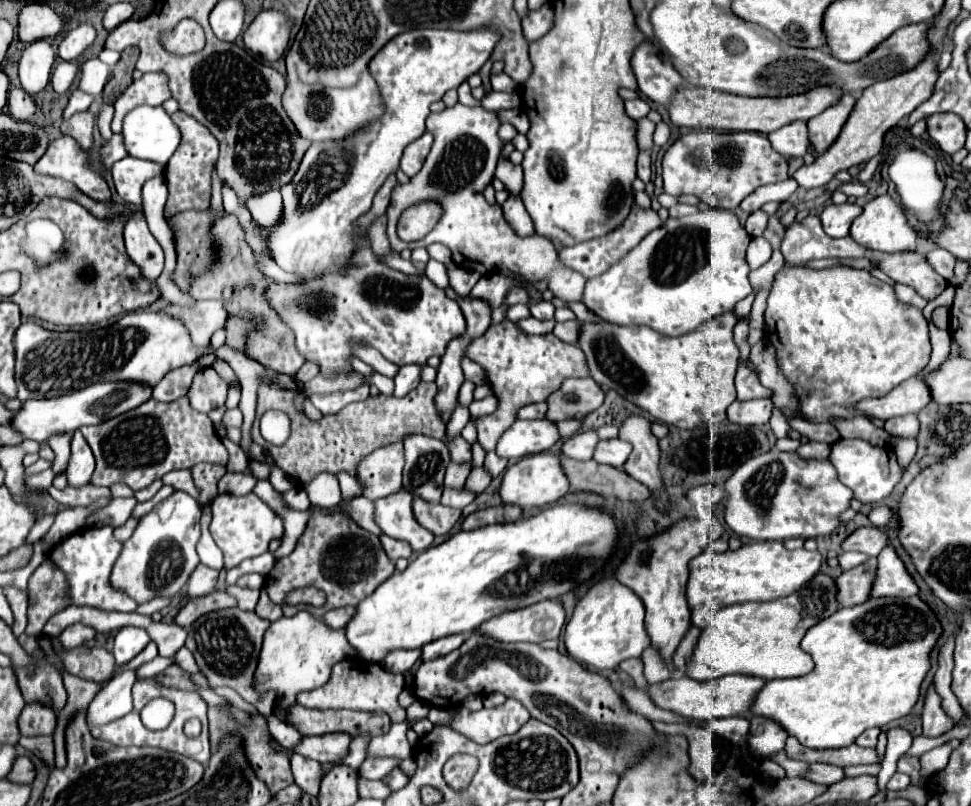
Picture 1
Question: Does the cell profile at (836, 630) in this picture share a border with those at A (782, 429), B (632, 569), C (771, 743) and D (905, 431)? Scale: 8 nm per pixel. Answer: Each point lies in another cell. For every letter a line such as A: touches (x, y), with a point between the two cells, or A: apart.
A: apart
B: apart
C: touches (772, 720)
D: apart

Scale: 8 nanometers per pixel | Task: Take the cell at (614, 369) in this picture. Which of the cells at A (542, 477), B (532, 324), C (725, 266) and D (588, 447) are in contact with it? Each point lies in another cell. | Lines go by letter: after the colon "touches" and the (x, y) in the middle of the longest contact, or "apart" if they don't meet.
A: apart
B: apart
C: touches (662, 333)
D: apart

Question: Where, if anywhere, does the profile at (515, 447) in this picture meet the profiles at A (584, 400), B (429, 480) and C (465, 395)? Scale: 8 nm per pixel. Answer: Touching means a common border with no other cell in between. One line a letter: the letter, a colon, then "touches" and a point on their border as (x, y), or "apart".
A: touches (550, 420)
B: apart
C: apart

